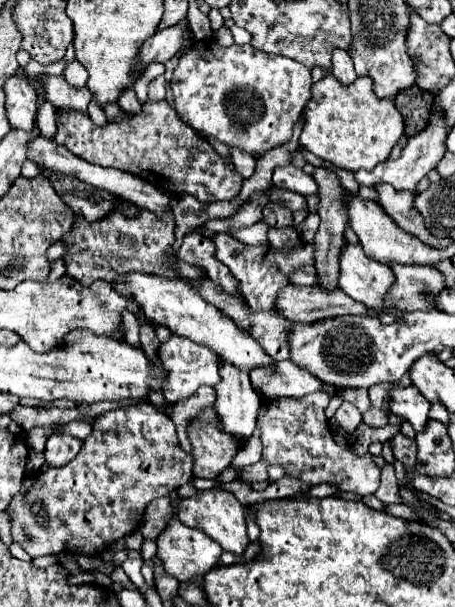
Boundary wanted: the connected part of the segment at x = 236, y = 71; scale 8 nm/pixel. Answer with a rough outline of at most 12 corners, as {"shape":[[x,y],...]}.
{"shape":[[196,41],[172,77],[180,119],[264,155],[292,139],[310,71]]}

